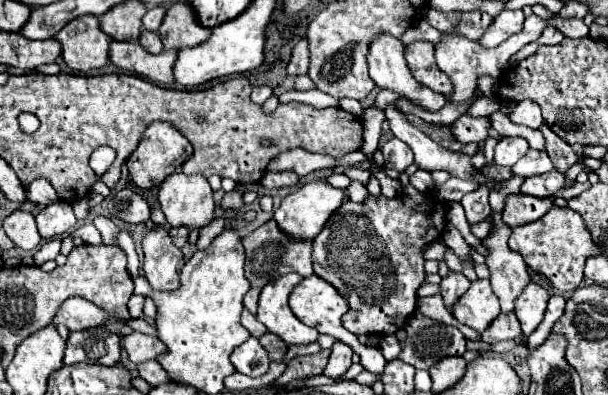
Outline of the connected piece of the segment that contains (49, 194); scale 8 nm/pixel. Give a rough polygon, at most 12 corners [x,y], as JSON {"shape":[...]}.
{"shape":[[46,178],[24,188],[26,200],[42,206],[62,202]]}

